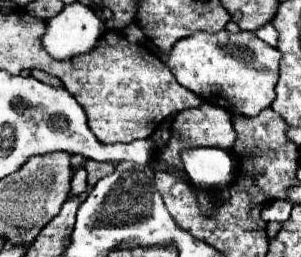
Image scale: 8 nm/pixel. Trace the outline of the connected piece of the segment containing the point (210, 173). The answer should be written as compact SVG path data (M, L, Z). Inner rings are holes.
M191 149L183 153L185 173L197 187L227 187L235 177L235 157L223 149Z

